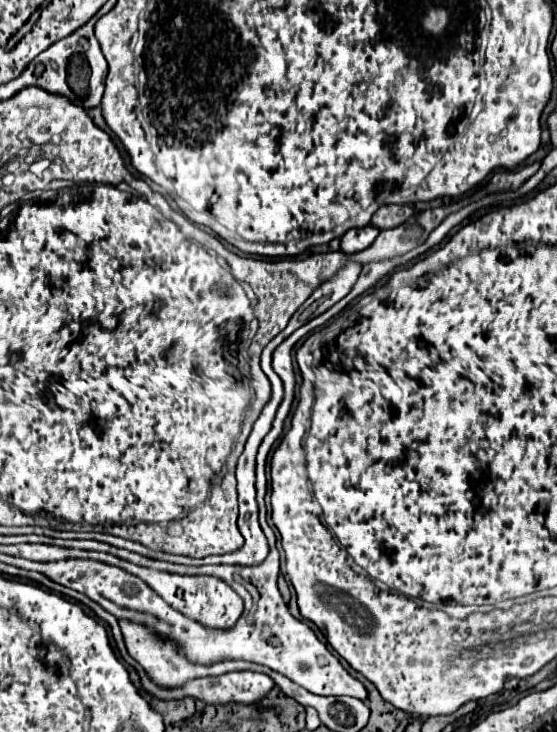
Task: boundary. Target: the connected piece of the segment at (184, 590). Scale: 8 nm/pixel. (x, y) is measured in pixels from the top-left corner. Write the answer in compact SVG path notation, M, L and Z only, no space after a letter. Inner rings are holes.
M91 552L91 556L97 562L113 564L113 566L117 566L117 568L121 568L121 570L125 570L125 572L137 576L137 578L141 578L171 608L177 608L183 616L189 616L191 620L197 620L199 624L205 624L207 628L231 630L239 622L239 618L243 616L243 600L231 590L231 586L227 586L223 580L219 580L215 576L177 576L177 574L167 574L167 572L159 572L159 570L151 570L151 568L141 568L141 566L135 566L135 564L125 562L121 558L115 558L111 554Z

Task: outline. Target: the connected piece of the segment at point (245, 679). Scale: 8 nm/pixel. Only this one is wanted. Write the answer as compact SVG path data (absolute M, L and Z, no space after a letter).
M229 672L223 676L207 676L189 682L181 688L177 700L197 698L205 704L257 704L277 686L265 674Z

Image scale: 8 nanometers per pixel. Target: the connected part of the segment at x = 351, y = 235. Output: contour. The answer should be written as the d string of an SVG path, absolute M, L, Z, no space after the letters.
M363 226L363 228L351 228L341 236L341 250L343 252L361 252L377 238L379 230L375 226Z

